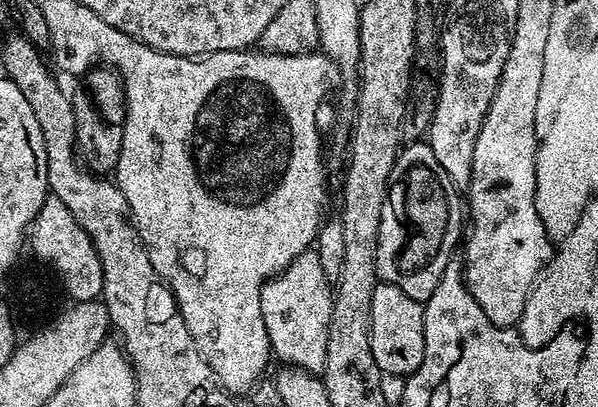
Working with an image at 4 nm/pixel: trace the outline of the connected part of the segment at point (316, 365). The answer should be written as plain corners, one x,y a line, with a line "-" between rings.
315,251
298,255
281,273
276,274
266,282
260,292
262,319
266,323
266,335
272,344
275,360
278,359
285,366
306,373
323,374
326,363
326,335
330,331
330,311
332,310
333,296
333,282
326,275
326,271
322,271
322,263
318,263
318,255

